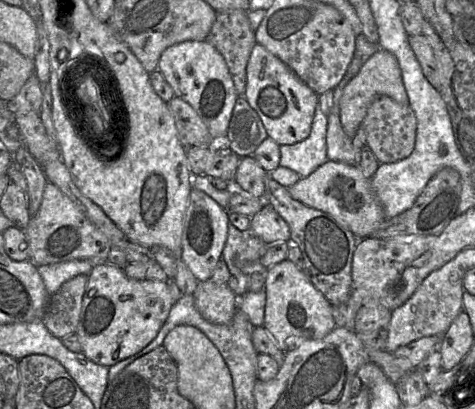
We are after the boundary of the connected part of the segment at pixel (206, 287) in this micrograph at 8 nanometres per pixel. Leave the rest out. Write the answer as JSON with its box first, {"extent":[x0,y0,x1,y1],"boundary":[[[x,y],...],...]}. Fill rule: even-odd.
{"extent":[192,279,238,324],"boundary":[[[212,279],[198,282],[192,294],[200,315],[213,324],[228,324],[238,310],[238,297],[228,284],[214,282]]]}

